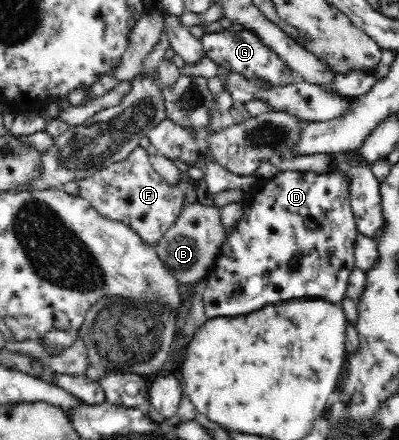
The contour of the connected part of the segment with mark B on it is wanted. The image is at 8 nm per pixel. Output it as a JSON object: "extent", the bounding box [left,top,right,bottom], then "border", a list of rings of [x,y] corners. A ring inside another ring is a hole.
{"extent":[154,204,226,284],"border":[[[189,204],[182,208],[175,222],[164,232],[163,238],[154,245],[159,259],[165,269],[180,283],[193,284],[205,279],[208,271],[214,265],[226,240],[224,227],[221,223],[220,209],[217,206],[203,206],[203,204]]]}

